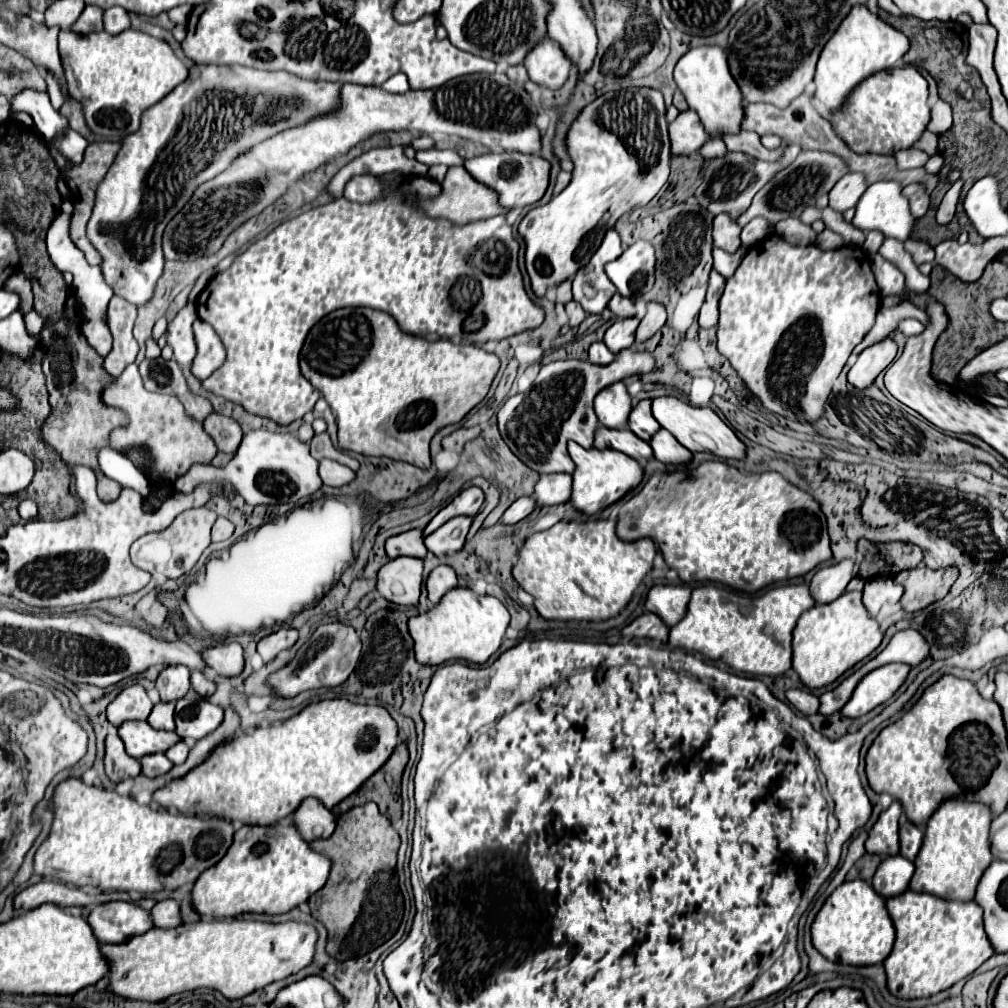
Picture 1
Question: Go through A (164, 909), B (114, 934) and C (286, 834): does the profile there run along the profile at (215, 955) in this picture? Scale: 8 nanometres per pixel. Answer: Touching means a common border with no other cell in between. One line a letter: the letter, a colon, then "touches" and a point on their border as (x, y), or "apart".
A: touches (167, 928)
B: touches (129, 939)
C: touches (219, 918)

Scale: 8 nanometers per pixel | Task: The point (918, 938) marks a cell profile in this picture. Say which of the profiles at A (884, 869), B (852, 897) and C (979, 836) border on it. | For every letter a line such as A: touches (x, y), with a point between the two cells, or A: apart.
A: touches (897, 894)
B: touches (893, 928)
C: touches (939, 896)

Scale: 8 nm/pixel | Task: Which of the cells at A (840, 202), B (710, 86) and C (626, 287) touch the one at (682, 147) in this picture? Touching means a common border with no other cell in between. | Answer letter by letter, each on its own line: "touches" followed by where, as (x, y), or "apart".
A: apart
B: touches (700, 121)
C: apart

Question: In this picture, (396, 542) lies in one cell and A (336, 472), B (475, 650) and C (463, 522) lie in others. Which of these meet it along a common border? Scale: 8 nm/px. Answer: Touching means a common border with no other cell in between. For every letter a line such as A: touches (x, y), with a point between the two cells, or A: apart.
A: apart
B: apart
C: touches (424, 544)

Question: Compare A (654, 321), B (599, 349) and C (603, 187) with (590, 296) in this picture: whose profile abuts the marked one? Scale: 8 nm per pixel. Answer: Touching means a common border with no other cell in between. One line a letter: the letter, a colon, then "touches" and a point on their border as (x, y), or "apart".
A: apart
B: apart
C: touches (592, 254)

